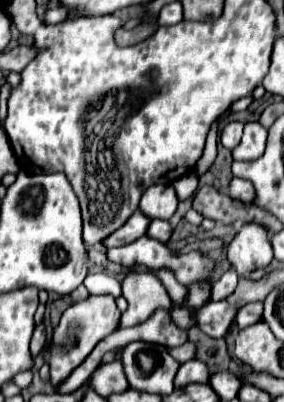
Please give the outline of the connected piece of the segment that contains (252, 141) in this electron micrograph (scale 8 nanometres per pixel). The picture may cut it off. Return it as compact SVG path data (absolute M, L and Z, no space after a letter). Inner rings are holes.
M258 121L246 123L246 125L244 125L244 135L242 135L240 145L232 149L234 161L258 159L258 157L264 153L266 135L268 135L268 131L266 131Z

